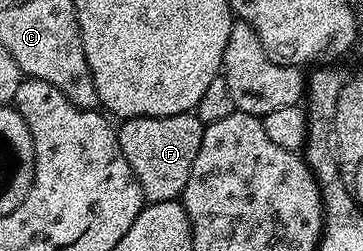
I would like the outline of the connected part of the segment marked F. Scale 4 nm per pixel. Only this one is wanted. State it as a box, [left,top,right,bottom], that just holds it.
[117,112,204,203]

